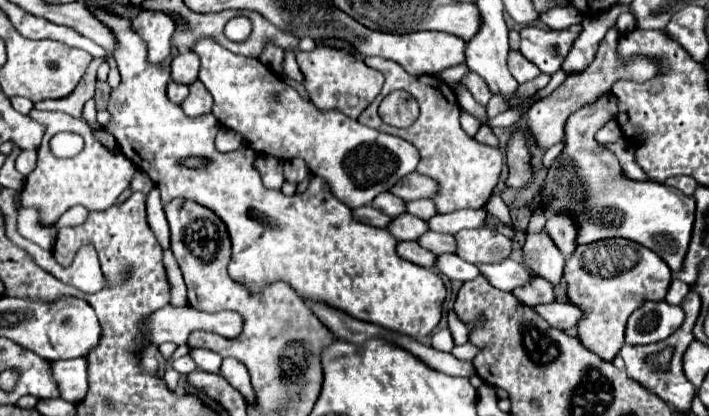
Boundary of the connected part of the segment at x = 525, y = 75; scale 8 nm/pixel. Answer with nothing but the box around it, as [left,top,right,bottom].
[507,51,539,83]

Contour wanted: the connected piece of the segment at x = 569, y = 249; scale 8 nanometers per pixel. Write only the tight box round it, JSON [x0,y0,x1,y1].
[545,215,577,257]

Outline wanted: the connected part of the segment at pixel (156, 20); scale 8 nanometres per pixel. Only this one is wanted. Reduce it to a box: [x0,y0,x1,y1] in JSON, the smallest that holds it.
[131,11,175,65]

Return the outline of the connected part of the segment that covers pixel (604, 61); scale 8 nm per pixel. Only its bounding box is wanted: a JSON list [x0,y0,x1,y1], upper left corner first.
[527,27,657,151]

